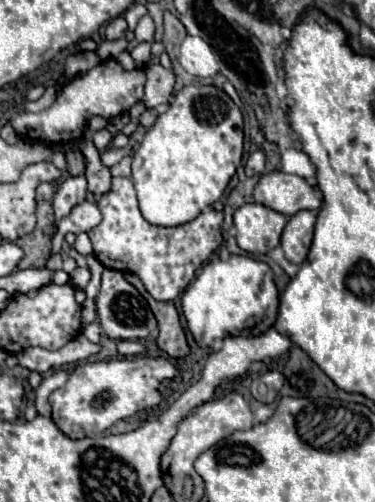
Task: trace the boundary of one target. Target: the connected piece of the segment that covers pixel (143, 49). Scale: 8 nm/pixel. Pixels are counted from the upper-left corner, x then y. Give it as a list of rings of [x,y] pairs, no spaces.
[[[140,42],[140,44],[130,52],[130,56],[134,58],[136,68],[142,70],[142,68],[148,64],[148,60],[150,60],[150,42]]]

